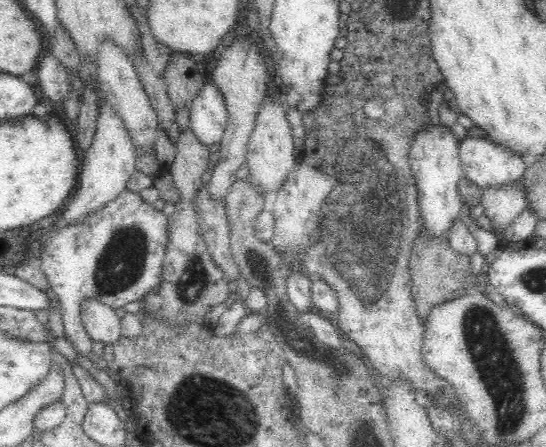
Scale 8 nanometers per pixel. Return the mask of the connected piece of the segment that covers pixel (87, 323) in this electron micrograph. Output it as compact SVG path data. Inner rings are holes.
M85 298L81 303L80 316L86 334L103 345L113 343L122 336L120 319L115 310L95 298Z

